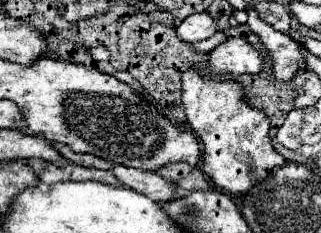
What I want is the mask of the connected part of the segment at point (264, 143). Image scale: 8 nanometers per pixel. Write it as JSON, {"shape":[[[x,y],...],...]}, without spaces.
{"shape":[[[188,69],[182,75],[182,103],[184,103],[184,111],[188,117],[188,123],[192,127],[192,131],[200,137],[202,141],[202,171],[224,191],[232,193],[232,195],[246,195],[254,185],[258,185],[260,181],[264,181],[274,167],[282,167],[286,163],[286,159],[274,151],[270,137],[268,137],[268,129],[270,129],[270,121],[264,115],[264,111],[250,107],[244,99],[242,99],[242,89],[238,83],[234,81],[224,81],[224,79],[202,79],[198,75],[198,71]]]}

